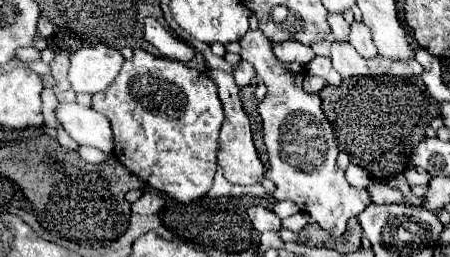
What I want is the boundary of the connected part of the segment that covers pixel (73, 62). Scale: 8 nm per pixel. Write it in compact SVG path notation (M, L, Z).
M103 44L79 48L69 56L67 80L75 92L103 92L119 74L123 62L117 50Z

